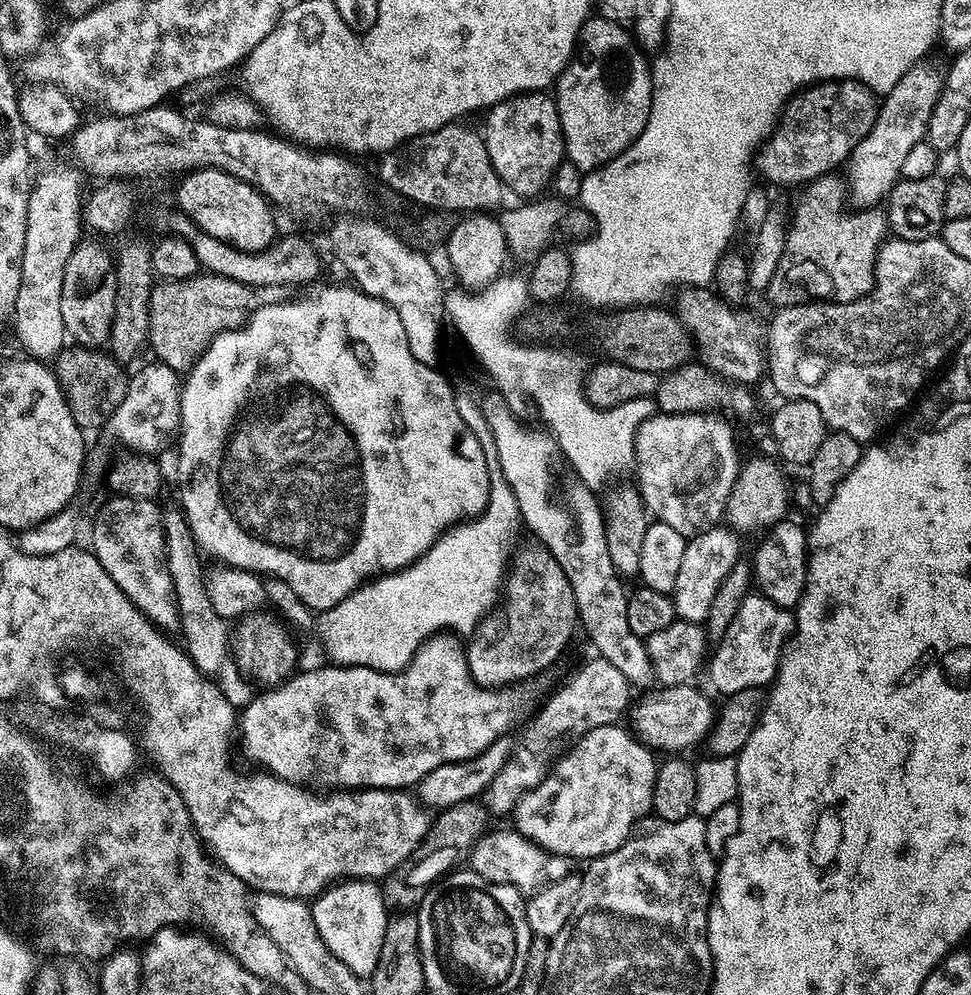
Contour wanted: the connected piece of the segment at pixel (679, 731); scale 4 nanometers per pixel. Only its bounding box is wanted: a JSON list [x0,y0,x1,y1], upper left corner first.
[630,683,714,754]

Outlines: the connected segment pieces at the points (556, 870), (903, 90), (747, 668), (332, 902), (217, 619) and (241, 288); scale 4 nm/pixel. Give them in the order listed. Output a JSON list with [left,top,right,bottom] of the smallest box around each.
[[470,828,569,894],[846,62,942,209],[707,594,794,697],[310,878,390,978],[163,506,230,674],[147,274,253,374]]

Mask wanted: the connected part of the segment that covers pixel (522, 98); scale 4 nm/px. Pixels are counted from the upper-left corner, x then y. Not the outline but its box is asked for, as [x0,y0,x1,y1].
[482,91,566,198]

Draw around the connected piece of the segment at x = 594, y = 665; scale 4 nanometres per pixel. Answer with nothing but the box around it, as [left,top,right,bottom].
[482,659,630,817]

